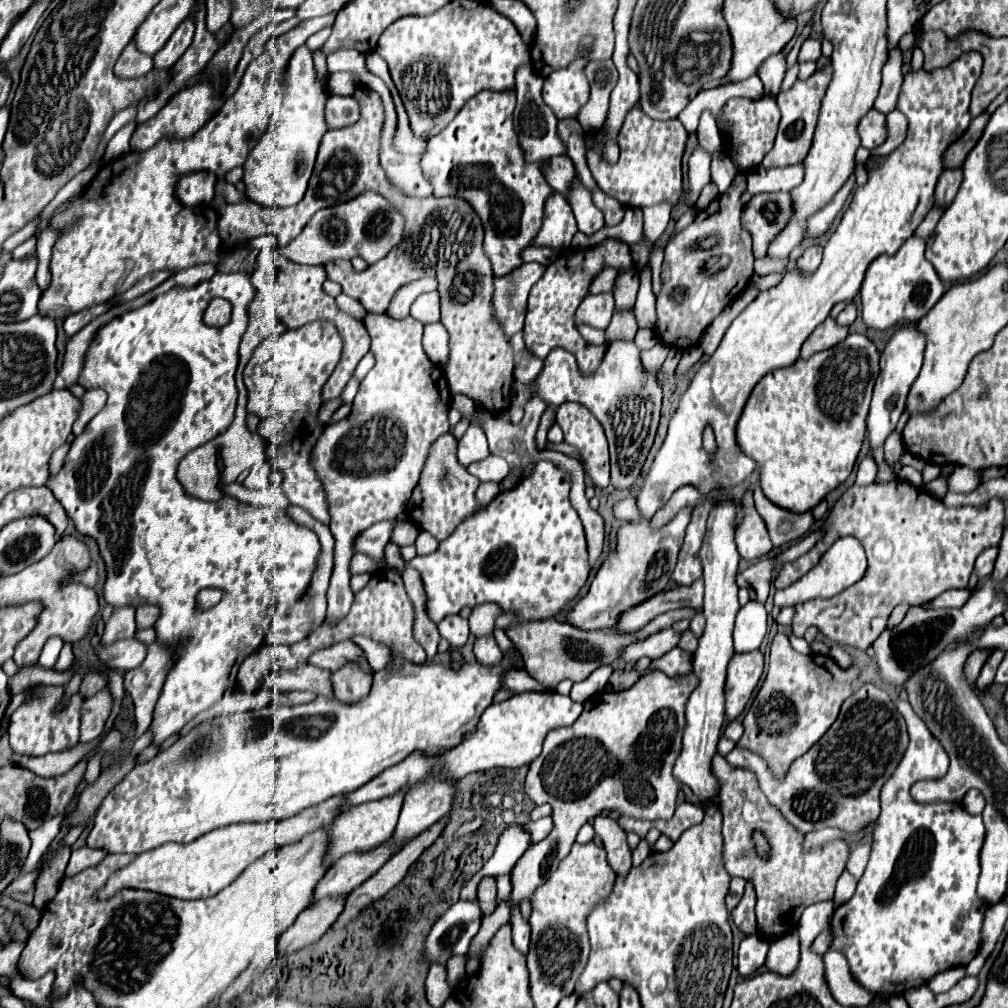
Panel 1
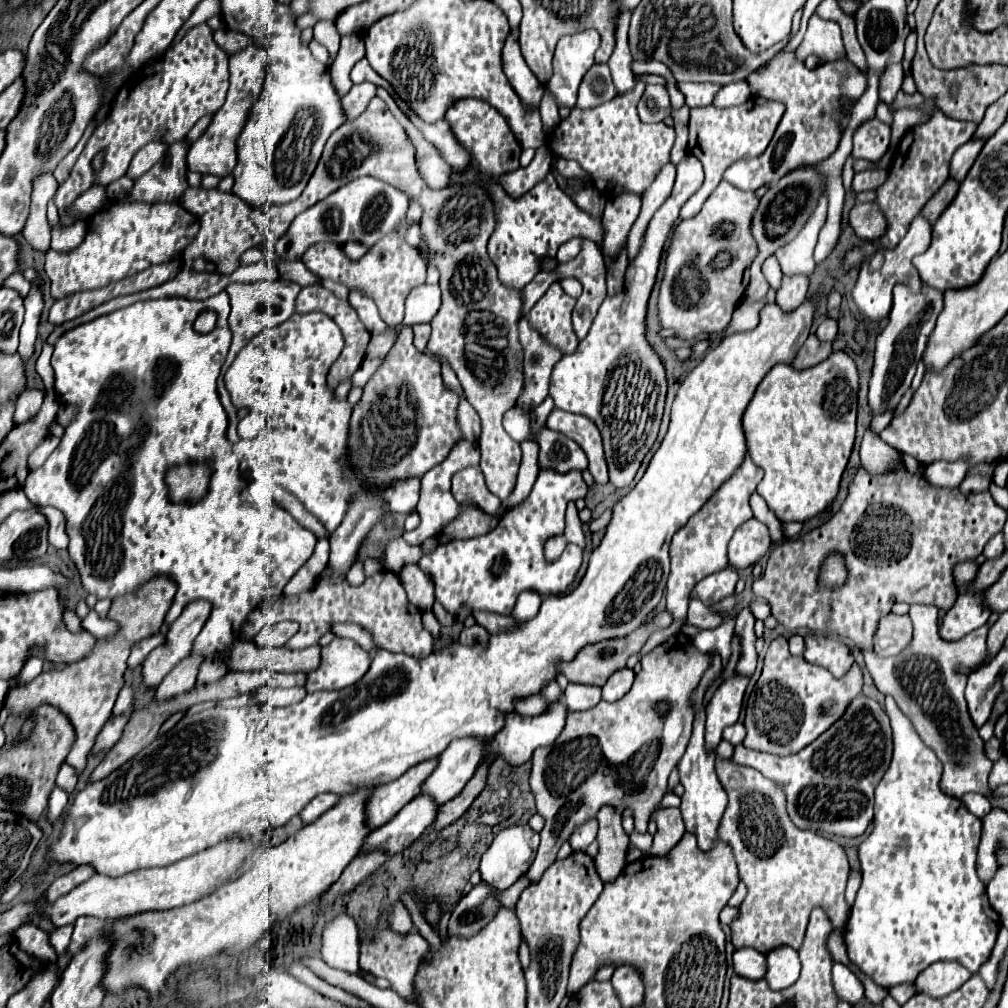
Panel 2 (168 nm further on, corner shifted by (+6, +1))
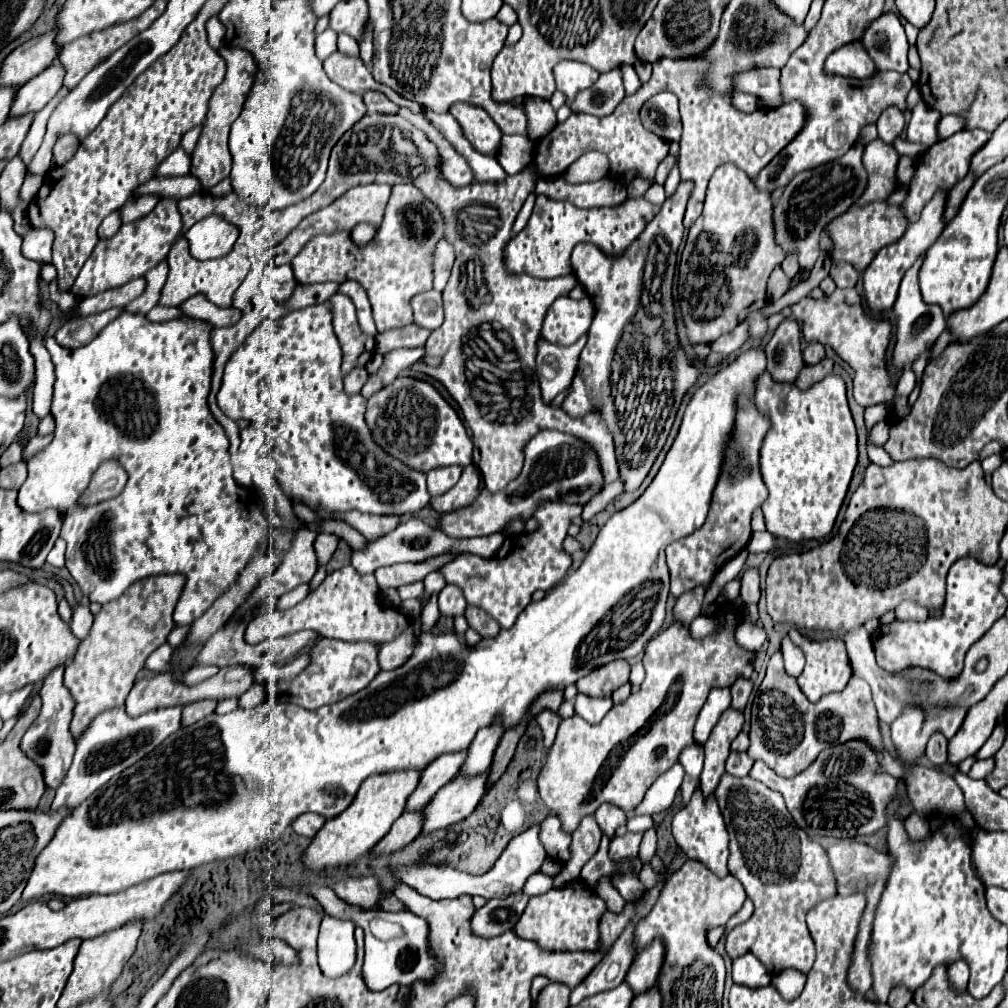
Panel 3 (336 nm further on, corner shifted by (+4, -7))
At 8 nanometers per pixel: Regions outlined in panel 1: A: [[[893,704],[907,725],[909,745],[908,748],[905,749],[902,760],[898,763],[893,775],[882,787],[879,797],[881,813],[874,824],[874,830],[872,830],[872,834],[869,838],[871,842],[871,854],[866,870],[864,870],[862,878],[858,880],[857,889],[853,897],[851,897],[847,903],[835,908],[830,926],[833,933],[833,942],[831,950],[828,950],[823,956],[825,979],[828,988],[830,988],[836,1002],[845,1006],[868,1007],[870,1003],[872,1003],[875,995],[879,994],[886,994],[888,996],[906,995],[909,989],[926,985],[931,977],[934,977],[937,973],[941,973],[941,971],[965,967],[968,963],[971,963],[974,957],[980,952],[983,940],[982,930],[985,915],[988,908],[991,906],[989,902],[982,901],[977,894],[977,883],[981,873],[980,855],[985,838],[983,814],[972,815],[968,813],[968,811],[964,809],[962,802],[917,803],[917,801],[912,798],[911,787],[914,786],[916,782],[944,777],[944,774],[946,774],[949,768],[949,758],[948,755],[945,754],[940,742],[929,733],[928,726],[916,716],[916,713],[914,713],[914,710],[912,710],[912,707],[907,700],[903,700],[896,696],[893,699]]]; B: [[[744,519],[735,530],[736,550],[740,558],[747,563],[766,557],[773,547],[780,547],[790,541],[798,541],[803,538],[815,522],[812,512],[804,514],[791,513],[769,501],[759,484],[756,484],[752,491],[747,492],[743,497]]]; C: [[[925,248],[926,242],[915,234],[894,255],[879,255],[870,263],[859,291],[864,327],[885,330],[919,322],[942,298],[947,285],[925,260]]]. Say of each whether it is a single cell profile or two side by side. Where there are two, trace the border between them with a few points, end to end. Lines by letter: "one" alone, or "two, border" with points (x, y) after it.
A: two, border (831, 950), (836, 949), (839, 951), (845, 957), (851, 974), (875, 994)
B: two, border (752, 491), (753, 507), (763, 521), (773, 546)
C: one

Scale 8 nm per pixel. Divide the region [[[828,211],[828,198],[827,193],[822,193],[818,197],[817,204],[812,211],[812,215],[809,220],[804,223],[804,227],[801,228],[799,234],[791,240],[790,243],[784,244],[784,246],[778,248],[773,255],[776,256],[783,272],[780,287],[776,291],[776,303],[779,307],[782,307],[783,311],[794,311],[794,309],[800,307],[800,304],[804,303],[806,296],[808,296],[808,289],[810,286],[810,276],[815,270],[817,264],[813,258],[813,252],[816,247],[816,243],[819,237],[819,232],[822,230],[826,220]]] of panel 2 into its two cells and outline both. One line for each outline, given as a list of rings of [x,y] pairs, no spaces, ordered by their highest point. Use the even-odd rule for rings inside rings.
[[[827,193],[818,197],[817,204],[809,220],[804,223],[799,234],[790,243],[778,248],[773,255],[776,256],[783,275],[808,275],[810,277],[817,264],[813,252],[826,220],[828,211]]]
[[[782,275],[780,287],[776,291],[776,303],[783,311],[794,311],[808,296],[810,282],[808,275]]]

